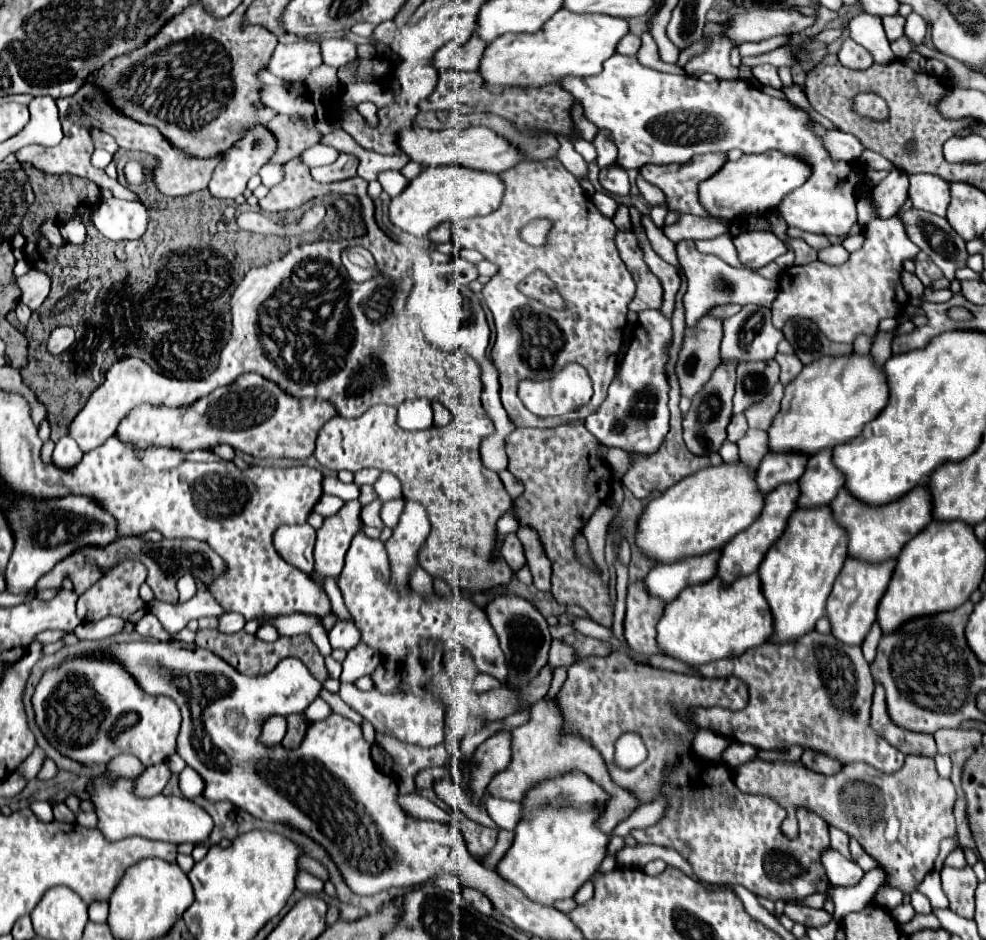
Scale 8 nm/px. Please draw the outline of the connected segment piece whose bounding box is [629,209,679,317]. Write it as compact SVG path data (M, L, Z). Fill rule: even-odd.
M629 209L629 213L631 213L631 225L633 225L633 229L637 229L635 235L637 235L637 239L639 239L639 245L641 245L641 249L643 249L643 253L645 253L645 263L647 263L649 269L661 279L661 285L663 285L663 289L665 289L661 311L663 311L663 315L671 317L673 307L675 307L675 293L677 293L677 289L679 289L679 273L677 273L677 267L665 263L665 261L651 249L651 243L649 243L647 235L645 235L645 229L641 227L641 221L639 221L641 213L639 213L637 209Z

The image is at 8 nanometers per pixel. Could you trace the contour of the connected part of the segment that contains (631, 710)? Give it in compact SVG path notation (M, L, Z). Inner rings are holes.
M611 653L607 657L579 659L567 671L567 681L557 697L567 729L583 735L583 739L601 751L615 783L631 789L645 803L651 803L659 793L669 797L669 805L659 823L649 829L631 831L639 843L673 847L691 863L695 875L705 883L737 883L757 897L771 901L781 899L791 903L827 889L827 875L821 865L821 855L829 849L827 823L813 811L799 809L799 835L789 839L781 831L787 811L771 797L739 793L727 767L699 761L691 753L695 723L689 719L687 727L687 723L675 715L675 707L683 713L687 713L689 707L711 705L743 709L749 699L743 679L697 679L693 675L639 665L625 653ZM627 731L639 733L649 753L647 759L633 769L615 765L615 739ZM667 761L673 763L675 769L669 775L661 775Z

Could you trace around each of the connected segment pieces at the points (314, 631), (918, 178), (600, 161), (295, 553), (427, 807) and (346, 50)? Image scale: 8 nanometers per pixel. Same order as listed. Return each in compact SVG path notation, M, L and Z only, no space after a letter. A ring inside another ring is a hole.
M293 613L293 615L279 615L279 617L257 617L257 619L251 619L247 621L244 630L251 635L257 633L259 627L263 625L271 625L275 629L279 629L281 637L289 637L289 635L301 635L301 633L307 633L311 635L313 643L317 645L319 653L323 657L331 655L331 645L329 645L329 639L323 631L323 625L321 625L321 619L315 617L315 615L303 615L303 613Z
M921 173L909 175L909 199L915 209L923 209L935 215L945 215L949 205L949 183L939 175Z
M599 131L595 141L593 141L595 149L597 149L597 165L599 169L607 169L611 165L615 165L617 159L617 147L607 139L607 133Z
M307 523L303 525L283 525L273 535L275 551L279 555L301 569L307 575L313 575L315 561L313 561L313 547L315 547L315 529Z
M409 793L409 795L397 795L399 807L418 819L429 819L429 821L439 821L439 823L449 823L449 815L439 809L435 803L429 803L425 797L419 793Z
M331 37L321 41L321 55L323 63L329 67L339 67L347 63L347 59L357 59L357 45L351 39L341 39L341 37Z

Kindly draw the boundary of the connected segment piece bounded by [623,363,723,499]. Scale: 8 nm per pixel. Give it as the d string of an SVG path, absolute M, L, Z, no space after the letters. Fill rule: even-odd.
M669 363L667 365L667 371L669 371L669 385L671 385L671 391L669 391L669 409L671 409L671 431L667 433L663 445L659 447L657 453L653 455L637 455L635 457L635 463L633 467L627 471L627 475L623 477L623 485L637 497L637 499L647 499L653 491L667 491L671 485L675 485L679 479L691 475L691 473L697 473L699 469L705 469L705 467L711 467L711 465L717 465L721 463L721 455L719 453L711 453L711 455L703 455L703 457L697 457L693 455L691 451L687 451L685 443L683 443L683 429L681 429L681 411L679 411L679 399L681 399L681 389L679 389L679 381L677 381L677 375L675 375L675 363Z

